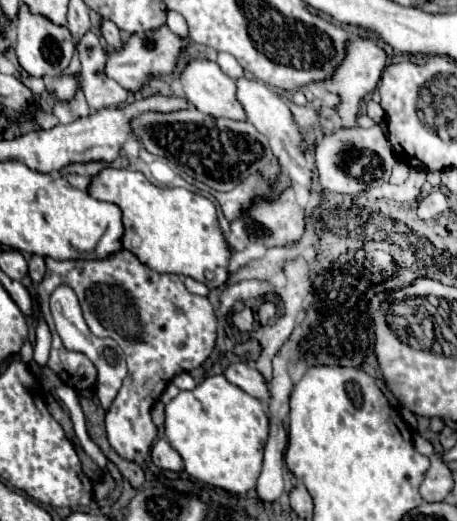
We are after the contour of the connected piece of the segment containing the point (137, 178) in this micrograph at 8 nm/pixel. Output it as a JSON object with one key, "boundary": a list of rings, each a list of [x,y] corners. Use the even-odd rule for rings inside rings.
{"boundary":[[[104,168],[90,178],[88,194],[96,200],[112,202],[122,212],[122,248],[132,252],[144,266],[158,272],[190,276],[208,288],[226,282],[230,248],[216,222],[214,204],[186,188],[158,188],[142,172],[126,168]]]}

